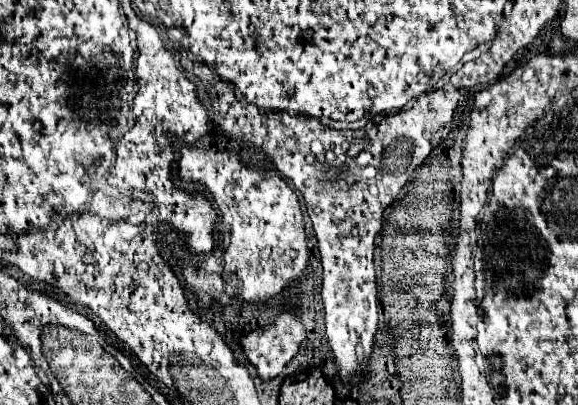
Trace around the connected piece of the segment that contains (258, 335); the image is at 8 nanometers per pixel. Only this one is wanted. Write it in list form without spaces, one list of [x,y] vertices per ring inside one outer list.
[[[283,311],[275,323],[271,323],[269,327],[263,327],[263,329],[255,329],[251,331],[249,335],[245,335],[239,343],[243,347],[243,353],[247,357],[247,361],[257,369],[257,375],[263,379],[263,381],[271,381],[273,377],[277,377],[285,365],[297,355],[299,351],[299,345],[305,341],[307,337],[307,331],[303,327],[303,323],[291,315],[289,311]]]

